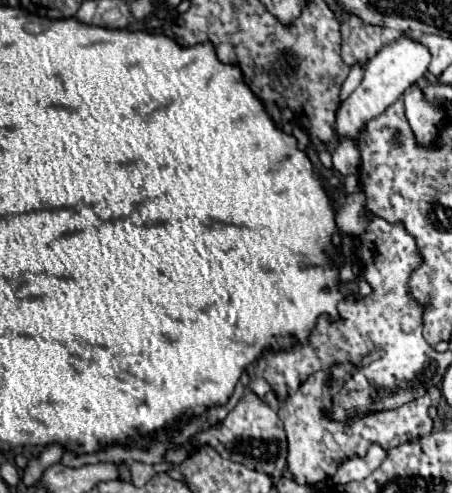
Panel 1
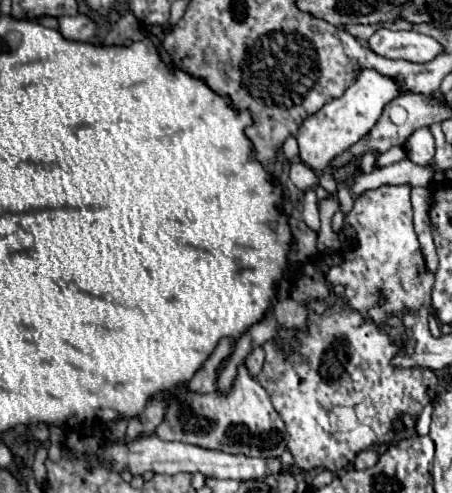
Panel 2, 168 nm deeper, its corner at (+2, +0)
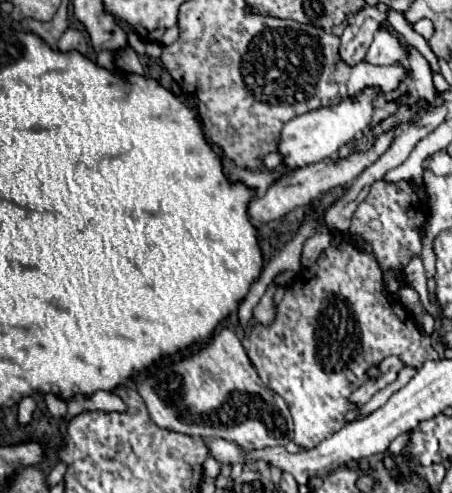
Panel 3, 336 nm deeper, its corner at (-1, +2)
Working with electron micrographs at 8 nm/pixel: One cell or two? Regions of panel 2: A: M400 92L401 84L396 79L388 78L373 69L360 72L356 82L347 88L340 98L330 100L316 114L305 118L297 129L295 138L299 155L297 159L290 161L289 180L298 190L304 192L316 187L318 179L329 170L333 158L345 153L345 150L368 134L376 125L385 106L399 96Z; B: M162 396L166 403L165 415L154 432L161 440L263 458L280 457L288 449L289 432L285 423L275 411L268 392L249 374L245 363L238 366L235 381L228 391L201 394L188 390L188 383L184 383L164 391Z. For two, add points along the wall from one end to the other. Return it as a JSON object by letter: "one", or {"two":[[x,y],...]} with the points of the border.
{"A":{"two":[[296,159],[308,165],[318,178]]},"B":"one"}

